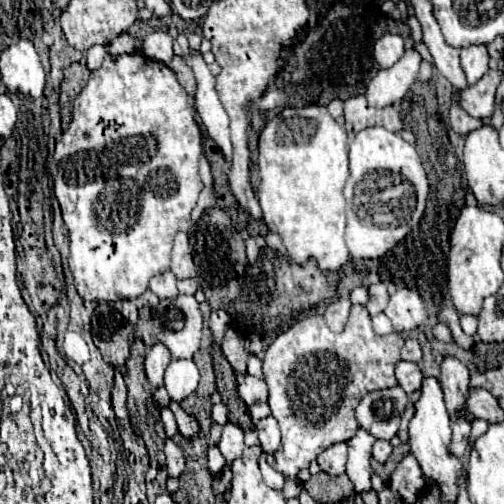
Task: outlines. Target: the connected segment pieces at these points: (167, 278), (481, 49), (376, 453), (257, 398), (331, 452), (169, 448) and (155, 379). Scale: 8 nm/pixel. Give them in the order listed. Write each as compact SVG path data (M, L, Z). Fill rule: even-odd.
M165 271L165 273L159 273L151 279L149 283L149 289L159 297L159 299L171 299L171 297L177 297L177 287L175 287L175 275L171 271Z
M471 45L461 49L461 67L469 79L469 83L477 83L477 79L481 79L489 67L489 53L485 45Z
M377 439L375 445L373 445L373 457L379 461L379 463L385 463L389 453L391 453L391 443L389 441L383 441L383 439Z
M245 375L239 383L239 397L251 407L253 403L265 403L267 401L267 383L261 377Z
M335 443L335 445L327 447L317 457L317 463L325 473L341 475L345 471L345 459L347 459L347 445L345 443Z
M165 439L165 457L167 457L167 471L171 477L179 477L181 471L185 469L185 455L179 449L177 443L173 443L173 439Z
M155 343L145 357L145 371L151 385L157 389L163 385L163 371L171 361L171 353L163 343Z

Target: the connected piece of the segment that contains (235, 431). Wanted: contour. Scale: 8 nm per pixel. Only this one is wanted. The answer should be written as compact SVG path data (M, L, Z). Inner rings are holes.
M227 423L225 427L223 427L223 433L221 433L221 439L219 439L219 451L223 453L223 457L225 457L225 461L233 461L233 459L237 459L241 453L243 453L243 449L245 449L245 443L243 443L243 429L239 427L239 425L235 425L235 423Z

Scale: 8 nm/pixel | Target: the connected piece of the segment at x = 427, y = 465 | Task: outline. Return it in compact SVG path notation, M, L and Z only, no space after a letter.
M425 377L423 387L421 387L421 397L415 403L415 415L409 423L409 445L411 445L411 453L417 457L423 473L429 475L437 483L437 487L443 491L445 499L455 501L457 499L455 481L463 473L463 463L449 455L449 441L451 441L451 423L449 423L449 415L445 411L445 403L443 403L441 381L437 377Z

